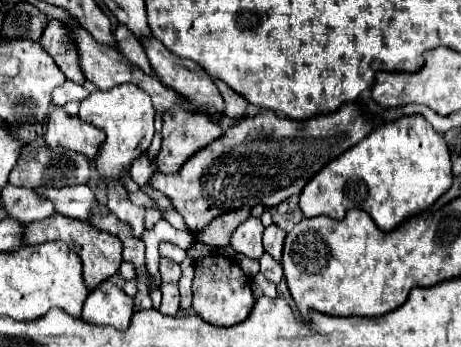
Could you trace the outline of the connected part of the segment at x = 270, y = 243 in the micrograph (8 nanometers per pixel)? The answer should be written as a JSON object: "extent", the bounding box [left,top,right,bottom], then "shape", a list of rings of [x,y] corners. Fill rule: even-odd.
{"extent":[263,225,285,261],"shape":[[[269,225],[265,227],[263,233],[263,247],[269,255],[273,255],[273,259],[281,261],[281,249],[283,249],[283,239],[285,239],[285,231],[279,229],[277,225]]]}

